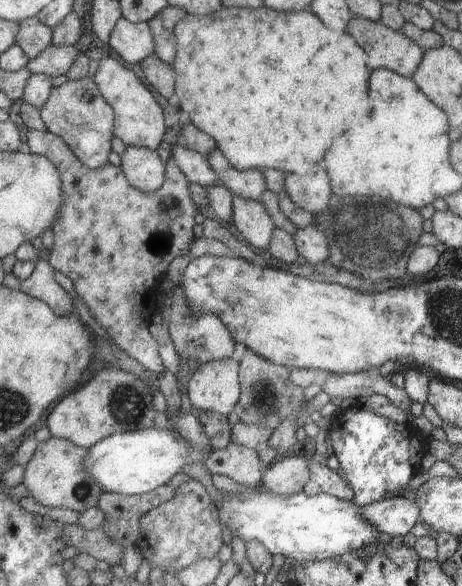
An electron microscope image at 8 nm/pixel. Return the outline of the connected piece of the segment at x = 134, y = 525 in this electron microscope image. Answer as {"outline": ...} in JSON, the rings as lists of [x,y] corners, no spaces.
{"outline":[[[169,483],[156,488],[153,492],[140,495],[103,492],[96,504],[96,507],[104,512],[104,522],[100,528],[112,532],[110,540],[118,542],[123,549],[126,549],[134,545],[138,539],[140,516],[158,504],[172,500],[174,492],[176,492],[176,483]]]}

